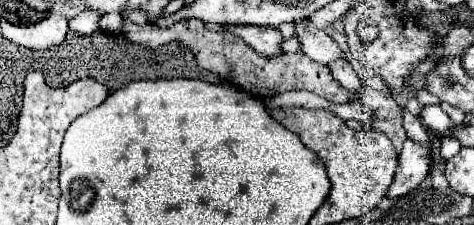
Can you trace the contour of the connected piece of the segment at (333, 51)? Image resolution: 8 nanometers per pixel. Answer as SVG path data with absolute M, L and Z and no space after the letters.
M298 21L296 23L296 35L302 43L302 51L318 61L320 65L332 65L338 59L346 59L342 49L338 47L338 43L322 29L316 29L310 21Z

